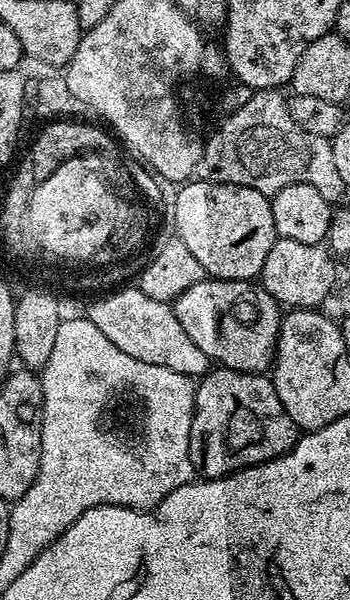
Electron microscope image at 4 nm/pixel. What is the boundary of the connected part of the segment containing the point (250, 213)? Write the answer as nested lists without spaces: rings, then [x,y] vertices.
[[[194,178],[183,183],[174,196],[174,228],[177,239],[188,246],[188,251],[204,266],[207,277],[216,280],[254,280],[261,277],[264,258],[278,239],[272,222],[270,197],[260,190],[231,184],[213,184]]]

